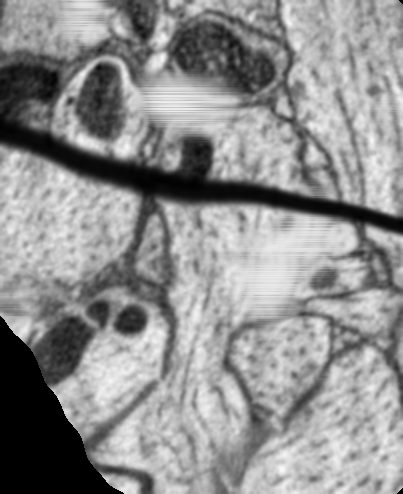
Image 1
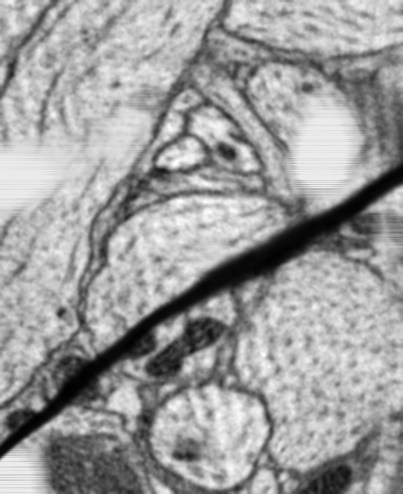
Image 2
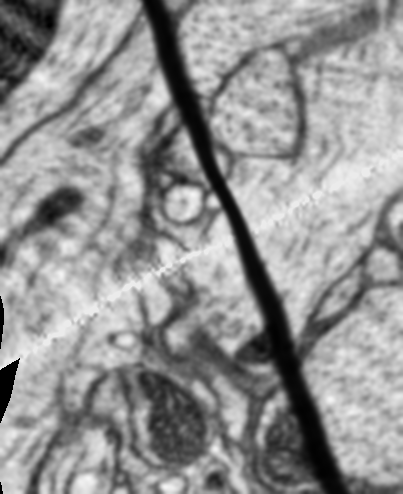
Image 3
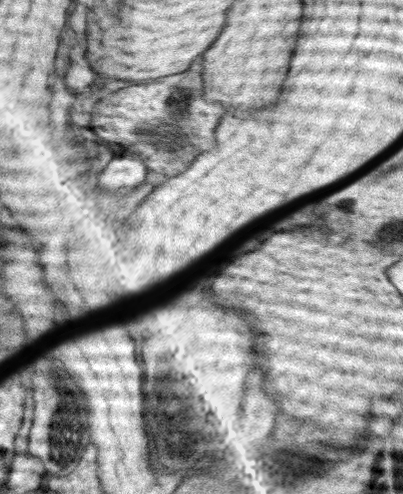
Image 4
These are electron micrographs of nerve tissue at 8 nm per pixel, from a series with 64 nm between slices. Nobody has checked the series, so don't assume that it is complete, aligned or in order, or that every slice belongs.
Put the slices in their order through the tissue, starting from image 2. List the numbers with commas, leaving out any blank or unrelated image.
2, 1, 3, 4

